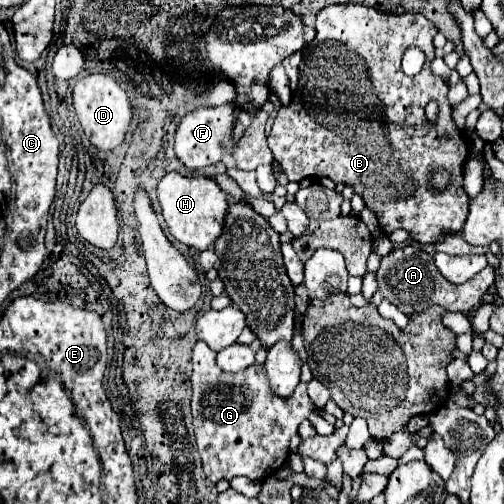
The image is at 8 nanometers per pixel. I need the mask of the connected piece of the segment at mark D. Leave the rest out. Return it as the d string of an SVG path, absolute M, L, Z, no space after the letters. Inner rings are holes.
M95 72L95 74L79 78L79 82L73 88L73 106L75 106L83 132L87 134L89 142L95 148L113 150L123 142L129 122L131 122L131 104L129 104L127 94L111 76Z

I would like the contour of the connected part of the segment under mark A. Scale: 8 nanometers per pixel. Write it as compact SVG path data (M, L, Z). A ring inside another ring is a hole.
M407 244L405 248L395 248L391 254L381 258L381 266L375 272L379 292L385 300L395 304L403 314L421 312L427 308L427 304L439 304L449 312L475 312L481 306L481 296L495 280L495 268L487 266L477 276L473 276L465 284L451 284L445 280L445 276L435 268L435 260L431 254L421 250L415 244Z

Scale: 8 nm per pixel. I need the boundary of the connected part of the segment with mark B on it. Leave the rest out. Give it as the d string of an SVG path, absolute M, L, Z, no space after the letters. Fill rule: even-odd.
M359 4L325 6L317 12L317 34L307 44L307 52L299 64L297 92L291 104L277 110L269 134L269 148L291 182L301 182L307 176L329 176L335 184L351 186L363 196L365 206L377 214L385 234L405 228L411 232L411 238L421 244L437 242L443 232L459 232L469 212L469 200L461 186L469 146L463 134L453 126L451 104L447 100L449 86L429 70L429 62L435 58L435 34L437 26L423 14L385 13ZM413 46L423 50L425 66L419 74L407 76L401 70L401 60L405 50ZM431 100L439 104L435 122L425 118L425 106ZM435 170L447 170L451 174L451 184L445 190L437 192L429 188L429 178Z

